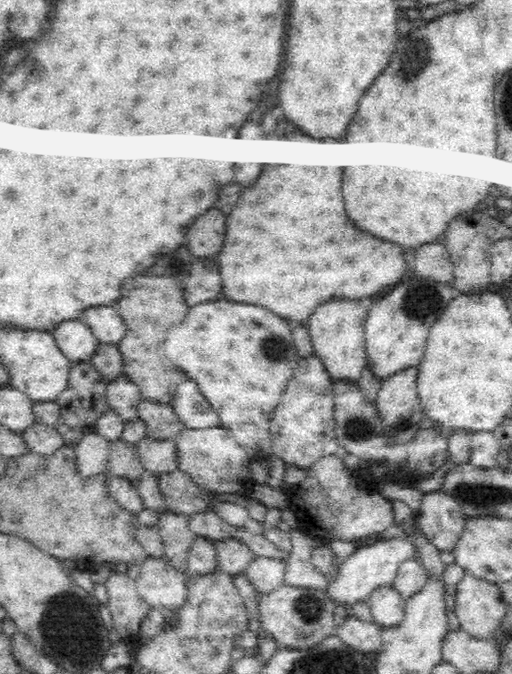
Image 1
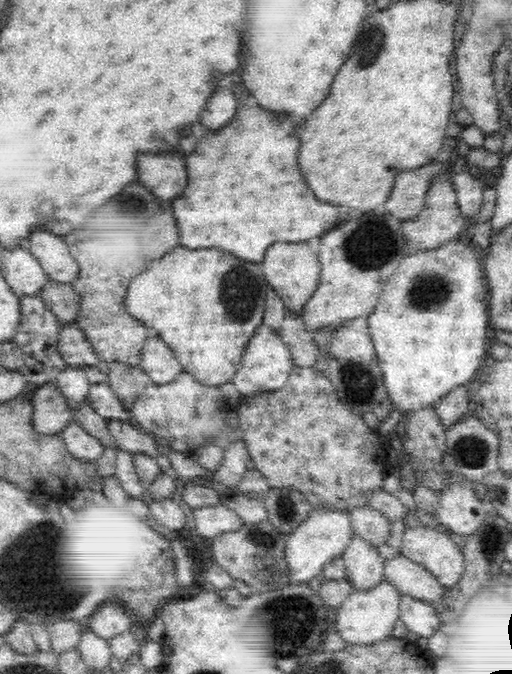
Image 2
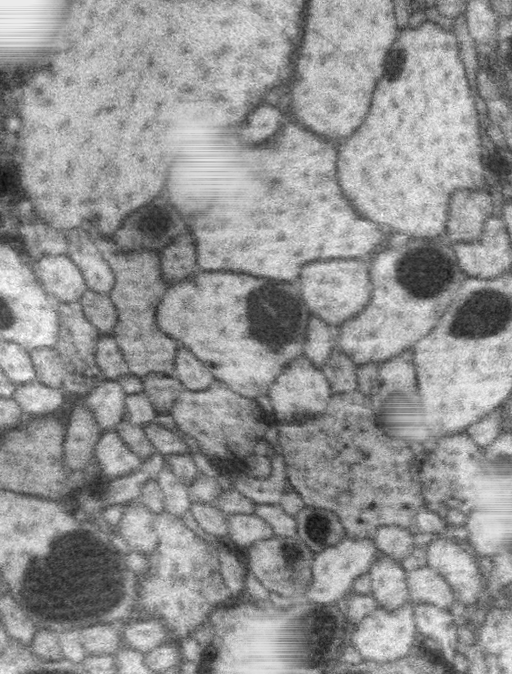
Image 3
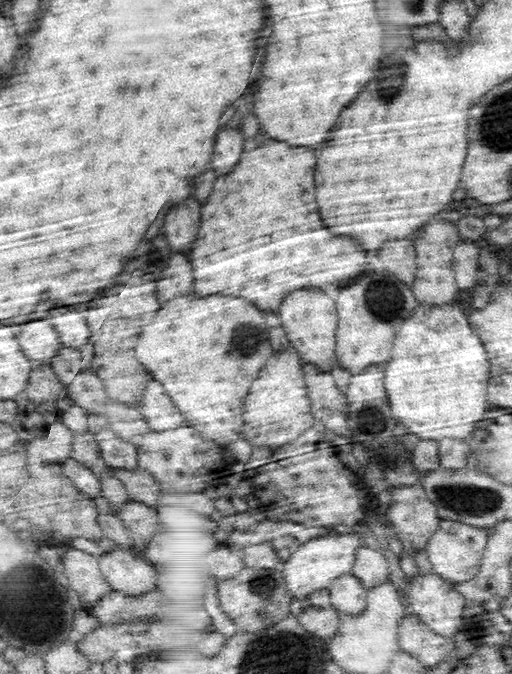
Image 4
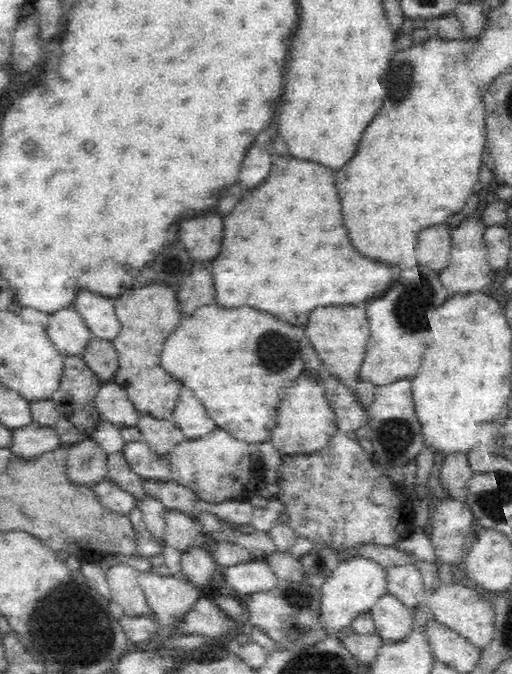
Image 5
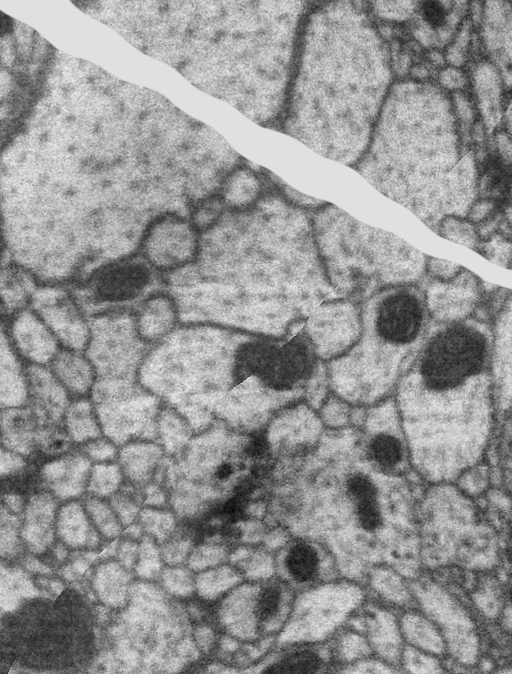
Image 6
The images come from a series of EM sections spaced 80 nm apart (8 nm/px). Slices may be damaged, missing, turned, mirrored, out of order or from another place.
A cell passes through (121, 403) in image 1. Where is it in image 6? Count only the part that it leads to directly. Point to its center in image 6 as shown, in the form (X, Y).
(78, 418)

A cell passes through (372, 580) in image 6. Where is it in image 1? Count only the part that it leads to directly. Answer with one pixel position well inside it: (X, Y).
(410, 578)

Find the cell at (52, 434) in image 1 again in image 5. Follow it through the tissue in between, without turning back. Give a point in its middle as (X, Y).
(27, 443)

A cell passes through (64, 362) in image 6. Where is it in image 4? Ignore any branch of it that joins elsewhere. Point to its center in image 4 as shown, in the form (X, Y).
(67, 362)

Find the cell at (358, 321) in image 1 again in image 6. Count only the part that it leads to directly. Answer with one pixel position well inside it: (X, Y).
(333, 327)

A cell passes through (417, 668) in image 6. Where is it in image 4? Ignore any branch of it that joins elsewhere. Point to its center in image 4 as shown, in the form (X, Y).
(407, 672)

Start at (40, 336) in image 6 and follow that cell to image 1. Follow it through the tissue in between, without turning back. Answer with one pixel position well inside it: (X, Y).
(74, 339)

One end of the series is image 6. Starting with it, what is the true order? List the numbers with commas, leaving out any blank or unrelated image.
6, 3, 2, 5, 4, 1

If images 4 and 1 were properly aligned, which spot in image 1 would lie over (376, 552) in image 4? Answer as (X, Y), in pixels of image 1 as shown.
(411, 564)

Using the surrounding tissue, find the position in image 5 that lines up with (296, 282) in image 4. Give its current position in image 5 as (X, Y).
(328, 296)

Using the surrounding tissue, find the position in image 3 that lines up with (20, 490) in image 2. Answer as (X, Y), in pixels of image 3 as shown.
(56, 503)

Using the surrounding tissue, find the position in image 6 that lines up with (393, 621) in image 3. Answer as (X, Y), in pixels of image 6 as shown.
(392, 665)

